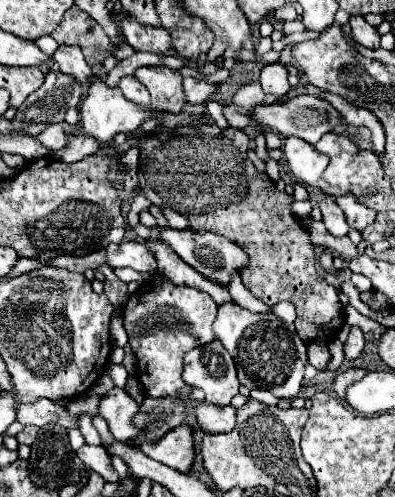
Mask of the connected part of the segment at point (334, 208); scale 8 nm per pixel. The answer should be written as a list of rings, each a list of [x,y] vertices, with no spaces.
[[[322,197],[320,211],[324,215],[322,221],[324,221],[324,225],[326,225],[326,229],[328,229],[330,235],[334,235],[334,237],[348,235],[350,227],[348,227],[348,221],[344,217],[344,211],[334,203],[332,197]]]

